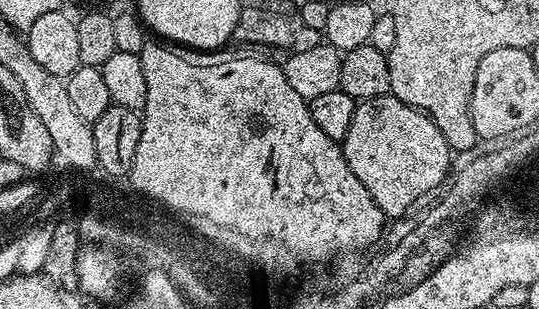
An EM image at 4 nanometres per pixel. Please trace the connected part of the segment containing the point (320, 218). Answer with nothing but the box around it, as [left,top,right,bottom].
[134,42,384,265]

